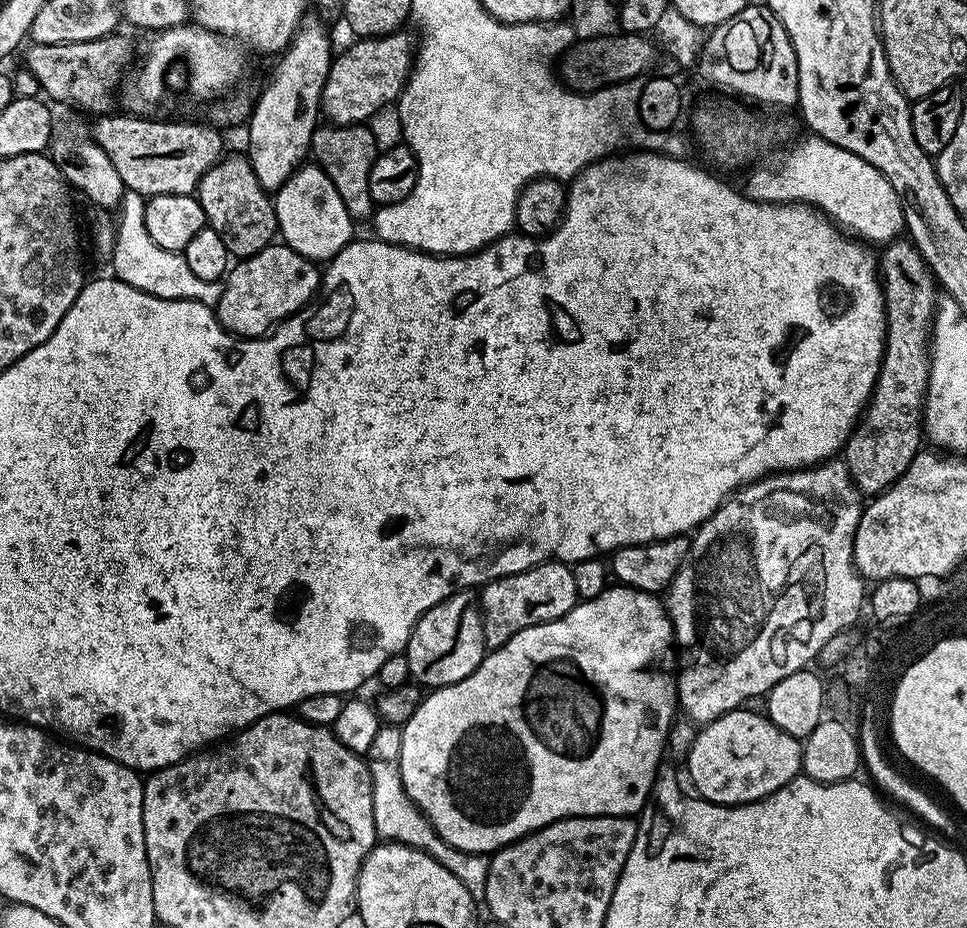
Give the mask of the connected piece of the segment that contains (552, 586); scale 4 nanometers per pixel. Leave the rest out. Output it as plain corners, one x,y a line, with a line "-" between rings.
564,562
535,564
524,572
489,580
479,589
478,599
484,643
489,649
500,648
506,642
510,642
514,634
530,626
562,618
578,603
574,590
574,574
571,567

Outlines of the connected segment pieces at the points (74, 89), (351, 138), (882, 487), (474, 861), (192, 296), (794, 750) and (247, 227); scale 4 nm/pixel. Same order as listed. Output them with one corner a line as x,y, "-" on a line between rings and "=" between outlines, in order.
120,35
65,44
32,42
27,45
28,53
25,54
23,63
34,74
34,78
38,78
41,93
49,101
61,100
64,104
77,104
88,112
104,114
109,111
108,103
112,100
116,83
123,78
124,71
132,60
132,44
=
325,123
318,126
312,135
310,156
320,169
334,182
334,190
342,197
342,206
353,222
371,221
374,205
370,198
370,166
374,166
378,155
376,136
364,124
=
897,238
883,245
878,271
884,290
884,357
864,415
842,449
857,492
875,498
885,492
914,462
922,448
922,413
928,393
928,349
932,338
932,316
936,313
938,285
927,262
912,241
=
396,726
381,727
378,738
374,738
374,746
370,753
370,767
372,770
372,805
374,806
374,826
377,837
381,841
394,844
405,844
411,848
417,848
428,852
474,898
482,898
486,894
486,878
488,877
489,857
484,854
463,852
457,848
451,848
442,837
438,836
432,828
432,823
422,814
422,810
408,797
400,777
400,728
=
125,189
118,215
120,222
116,224
116,240
112,249
110,263
114,268
113,275
127,285
134,286
144,293
167,300
200,301
204,305
214,308
220,303
221,281
207,280
195,277
187,265
183,253
162,250
150,234
147,233
145,220
145,206
147,199
137,191
=
741,706
734,712
722,714
714,722
703,725
697,731
690,754
686,758
688,776
692,779
695,795
702,800
709,800
715,804
749,804
755,800
766,798
774,794
786,782
795,776
801,775
802,754
804,753
801,741
797,737
786,734
774,722
770,722
767,715
756,712
747,712
747,707
=
225,155
202,177
194,193
200,201
207,227
218,234
229,257
243,258
258,254
278,236
278,208
272,205
273,197
258,182
254,166
247,155

